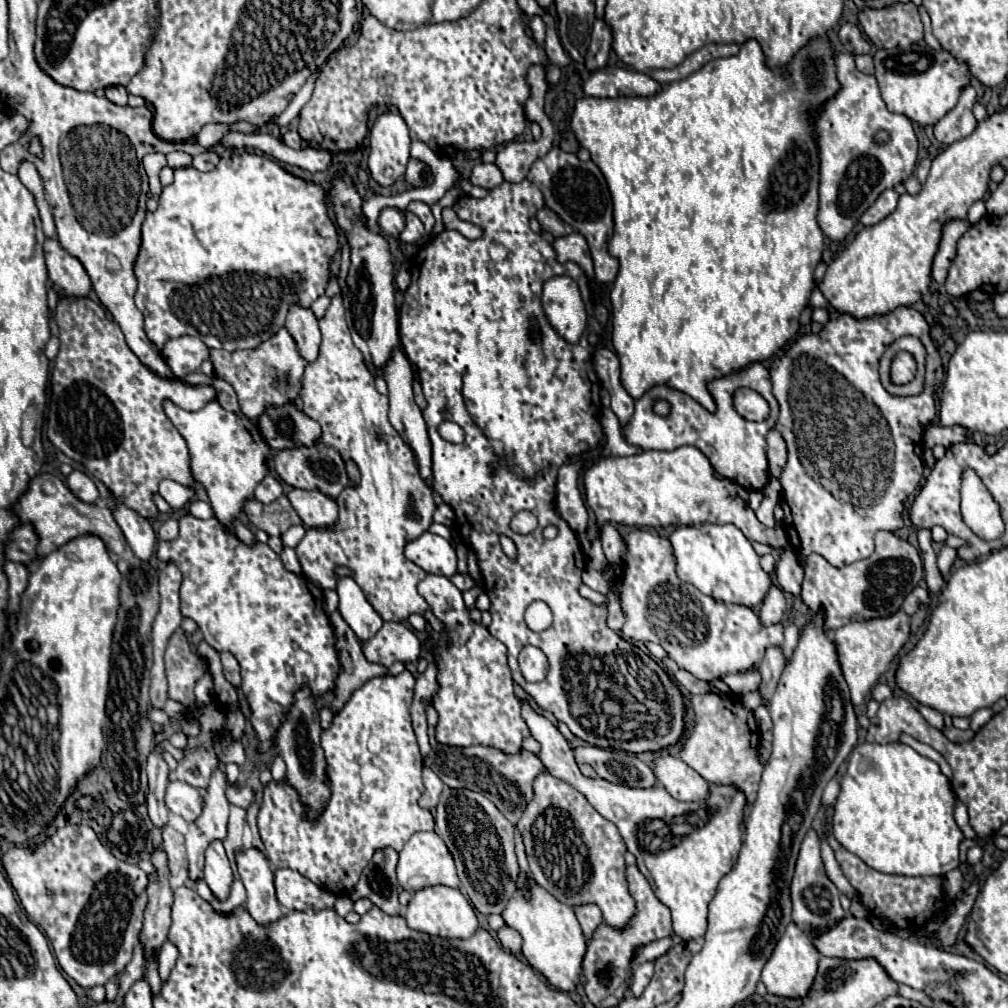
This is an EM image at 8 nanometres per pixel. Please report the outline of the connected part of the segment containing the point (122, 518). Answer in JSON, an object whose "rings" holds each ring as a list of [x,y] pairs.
{"rings":[[[114,497],[114,503],[116,503],[116,507],[114,507],[112,515],[122,529],[126,543],[130,545],[132,553],[138,559],[148,561],[156,551],[156,535],[154,535],[152,525],[148,523],[148,519],[140,517],[136,511],[128,509],[120,499]]]}

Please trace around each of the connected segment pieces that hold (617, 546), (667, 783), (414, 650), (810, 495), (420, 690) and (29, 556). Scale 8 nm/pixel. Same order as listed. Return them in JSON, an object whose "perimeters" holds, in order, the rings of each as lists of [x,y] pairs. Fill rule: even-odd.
{"perimeters":[[[[606,523],[602,527],[602,547],[604,547],[604,553],[606,553],[606,559],[614,565],[622,563],[624,559],[624,553],[626,553],[626,545],[620,537],[620,533],[614,529],[614,525]]],[[[656,755],[652,771],[660,785],[678,801],[702,801],[708,795],[708,781],[678,757]]],[[[384,623],[362,647],[364,657],[390,667],[394,661],[414,663],[420,657],[420,641],[404,623]]],[[[898,307],[886,315],[862,321],[850,315],[840,315],[828,321],[818,335],[810,333],[798,337],[798,341],[794,341],[784,355],[772,361],[770,379],[774,397],[780,403],[776,431],[780,431],[788,447],[788,461],[780,475],[780,505],[784,509],[786,535],[800,557],[820,553],[834,567],[844,567],[872,555],[876,531],[896,531],[902,527],[904,501],[920,485],[924,471],[922,435],[936,417],[934,393],[942,383],[938,371],[944,371],[944,367],[938,347],[930,339],[930,327],[924,315],[912,307]],[[902,335],[918,337],[928,351],[926,387],[918,397],[888,395],[878,377],[878,359],[886,347]]],[[[432,659],[428,663],[428,669],[418,675],[416,679],[416,689],[414,689],[414,701],[412,701],[412,727],[418,737],[420,753],[426,757],[430,753],[430,743],[428,743],[428,723],[426,723],[426,707],[432,705],[432,695],[436,695],[436,661]]],[[[24,523],[10,535],[10,543],[6,547],[6,557],[14,563],[22,563],[22,565],[30,567],[38,559],[42,559],[42,557],[38,557],[36,547],[38,547],[38,533],[36,533],[34,525]]]]}

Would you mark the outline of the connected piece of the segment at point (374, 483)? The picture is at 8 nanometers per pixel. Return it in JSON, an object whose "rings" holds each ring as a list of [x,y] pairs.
{"rings":[[[334,299],[334,301],[330,303],[326,315],[320,319],[320,331],[322,331],[320,355],[318,355],[318,359],[316,359],[314,363],[310,363],[310,365],[306,367],[304,379],[302,379],[302,389],[300,389],[302,411],[304,411],[308,417],[312,417],[314,421],[320,423],[320,427],[322,427],[322,437],[320,437],[320,439],[322,439],[326,445],[332,445],[334,449],[338,449],[338,453],[340,453],[344,459],[352,459],[352,461],[358,465],[362,479],[360,479],[360,483],[358,483],[356,487],[344,489],[344,491],[338,495],[336,501],[338,501],[338,505],[340,505],[340,519],[336,521],[336,525],[332,525],[332,527],[328,527],[328,529],[326,529],[326,527],[308,529],[306,535],[304,535],[304,539],[298,543],[296,553],[298,553],[298,559],[300,559],[300,565],[302,565],[304,573],[306,573],[306,569],[312,569],[312,565],[322,565],[322,559],[340,559],[340,565],[346,565],[346,567],[350,567],[350,569],[354,571],[354,581],[358,583],[358,587],[362,587],[362,591],[364,591],[368,603],[378,611],[378,615],[380,615],[384,621],[408,621],[410,615],[414,615],[414,613],[426,613],[426,609],[428,609],[428,603],[426,603],[426,601],[418,595],[418,591],[416,591],[416,585],[426,577],[426,571],[420,569],[416,563],[412,563],[410,559],[406,559],[404,547],[406,547],[412,539],[418,539],[418,537],[420,537],[424,531],[428,531],[428,527],[432,525],[432,513],[434,513],[434,509],[436,509],[434,499],[432,499],[432,491],[430,491],[430,489],[426,487],[426,483],[422,481],[412,451],[408,449],[408,445],[400,439],[400,435],[396,433],[396,429],[394,429],[394,427],[390,425],[390,421],[388,421],[388,397],[386,397],[386,395],[380,395],[380,393],[376,391],[376,387],[374,387],[374,377],[372,377],[372,373],[368,371],[362,353],[360,353],[360,351],[354,347],[354,343],[352,343],[352,337],[350,337],[346,319],[344,319],[344,305],[342,305],[342,301]]]}

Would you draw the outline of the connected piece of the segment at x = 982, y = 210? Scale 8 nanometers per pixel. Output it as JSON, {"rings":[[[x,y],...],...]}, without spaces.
{"rings":[[[989,192],[984,196],[983,201],[977,201],[968,209],[967,220],[973,225],[987,214],[984,201],[988,198]]]}

